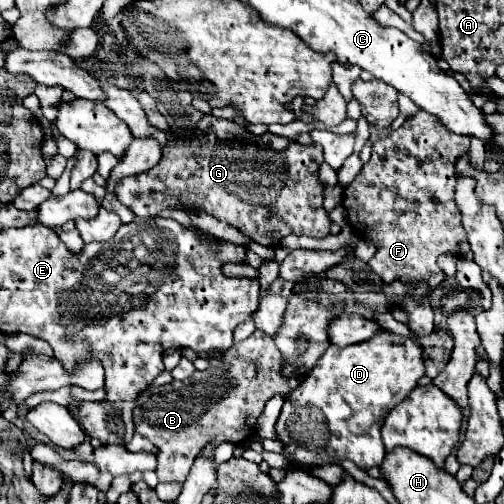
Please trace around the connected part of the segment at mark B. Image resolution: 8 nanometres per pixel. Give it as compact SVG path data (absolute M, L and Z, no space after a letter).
M255 330L249 338L229 348L223 362L229 366L231 378L229 372L217 368L209 368L205 372L195 370L191 378L183 382L175 380L171 384L171 392L145 390L141 396L137 396L133 408L135 432L149 438L159 448L159 482L185 482L193 460L211 438L217 442L245 442L247 432L249 436L253 434L265 402L275 394L287 396L293 388L297 388L299 382L299 378L285 380L285 376L281 376L281 352L273 344L273 338L261 330Z

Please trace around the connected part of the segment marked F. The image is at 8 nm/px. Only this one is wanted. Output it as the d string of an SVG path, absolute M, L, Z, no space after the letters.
M421 110L415 116L407 118L399 130L395 130L389 138L373 144L373 154L367 164L363 164L361 172L343 192L343 206L347 210L347 220L353 232L375 244L377 254L367 262L383 282L391 284L393 280L401 280L405 284L427 282L429 290L423 298L415 298L413 294L401 296L401 310L407 314L407 326L413 336L421 338L433 332L433 308L429 304L429 294L440 286L446 275L437 268L437 256L443 252L467 254L467 234L461 224L461 212L455 202L455 162L461 154L469 150L469 138L451 132L437 116Z

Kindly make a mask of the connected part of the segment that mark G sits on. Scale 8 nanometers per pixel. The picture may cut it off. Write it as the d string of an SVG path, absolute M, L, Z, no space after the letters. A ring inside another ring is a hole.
M207 116L199 120L197 130L197 146L181 142L175 148L165 148L161 162L149 172L121 180L117 186L119 202L133 210L133 214L139 218L159 216L159 212L167 208L195 208L221 222L227 222L243 232L251 242L259 242L263 246L279 244L279 240L289 232L311 238L325 238L331 234L331 220L323 210L323 184L319 182L317 174L323 158L319 144L293 150L299 146L295 140L275 134L255 136L233 120L221 118L221 122L209 122ZM235 134L239 134L239 138L235 138ZM247 138L259 142L249 142Z

